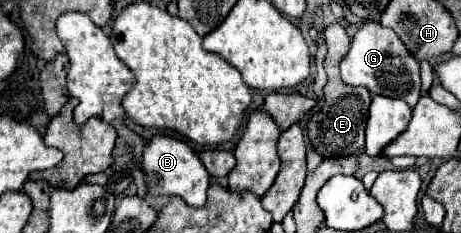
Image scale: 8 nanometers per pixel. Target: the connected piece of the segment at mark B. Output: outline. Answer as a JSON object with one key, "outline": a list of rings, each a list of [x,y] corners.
{"outline":[[[154,136],[144,148],[142,166],[146,172],[148,194],[152,194],[152,196],[180,196],[180,198],[184,198],[184,202],[188,206],[194,206],[194,208],[204,206],[206,192],[210,186],[210,174],[186,142],[170,138],[170,136]]]}

